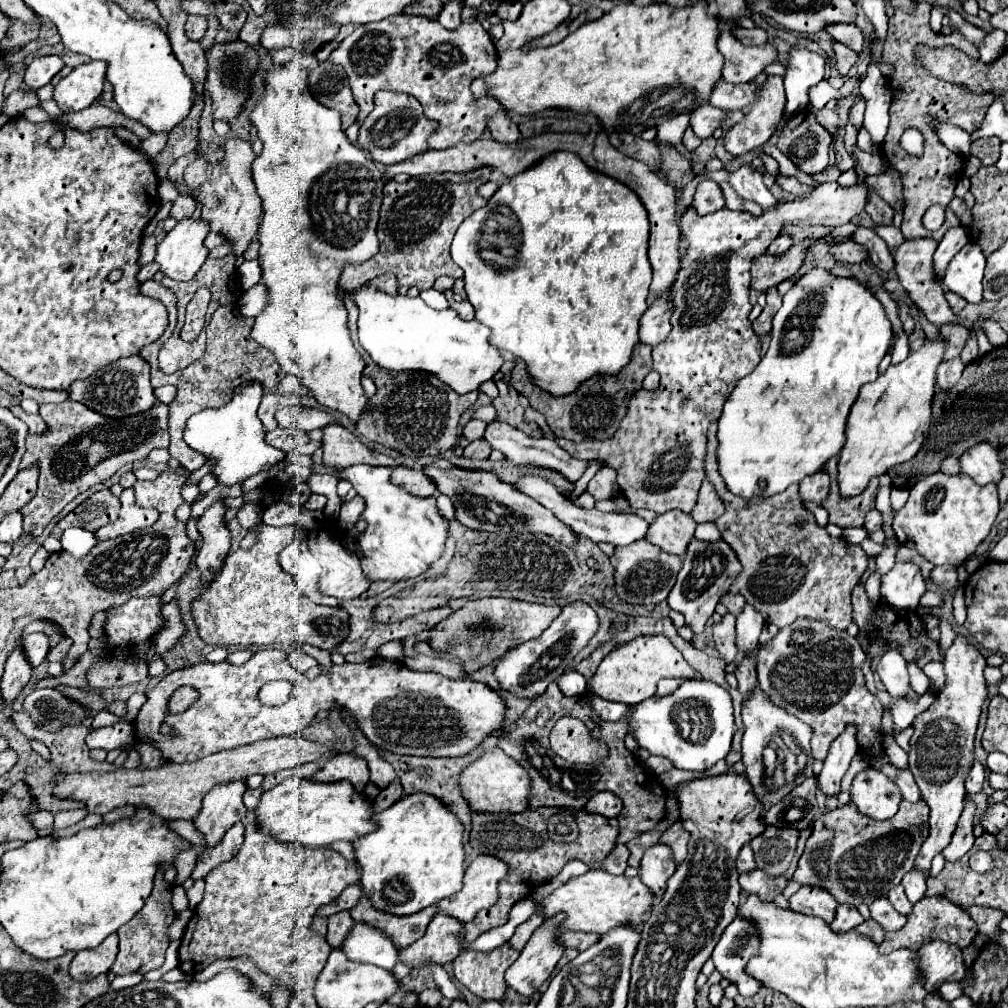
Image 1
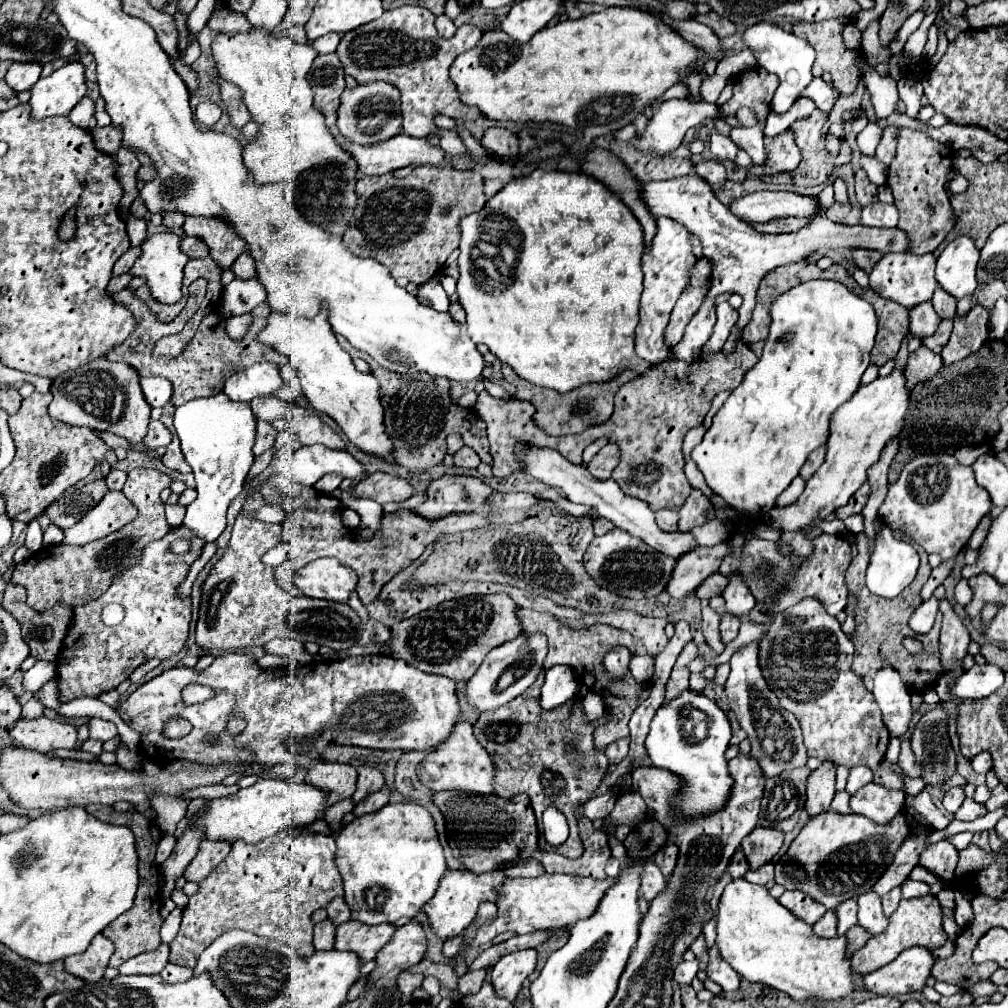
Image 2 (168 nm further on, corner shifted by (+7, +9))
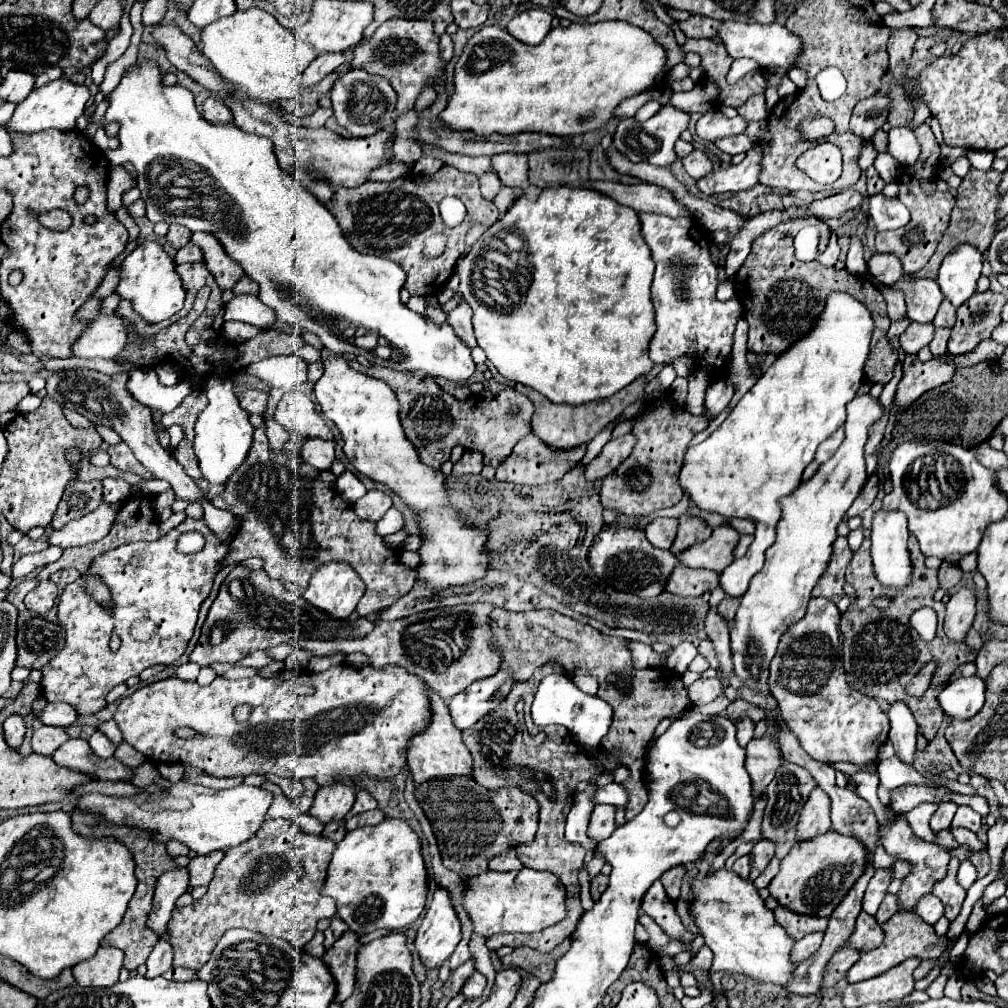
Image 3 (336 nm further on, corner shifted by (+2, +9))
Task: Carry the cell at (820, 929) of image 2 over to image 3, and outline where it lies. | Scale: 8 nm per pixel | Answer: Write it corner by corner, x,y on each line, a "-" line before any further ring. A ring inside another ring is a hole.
820,932
816,934
810,934
810,936
804,936
802,940
798,940
790,952
790,962
798,964
798,962
804,962
808,960
812,954
816,954
816,950
820,948
820,942
822,942
822,936

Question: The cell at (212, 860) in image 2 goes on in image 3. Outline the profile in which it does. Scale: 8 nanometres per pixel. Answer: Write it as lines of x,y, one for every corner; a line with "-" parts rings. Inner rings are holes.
210,852
206,856
196,856
188,864
188,874
190,874
190,886
208,886
214,874
214,868
222,860
224,852

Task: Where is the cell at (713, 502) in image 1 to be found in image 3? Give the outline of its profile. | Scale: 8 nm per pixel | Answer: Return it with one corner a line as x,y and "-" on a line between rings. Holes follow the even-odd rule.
682,514
678,518
678,536
670,548
672,554
680,554
684,550
688,550
690,546
694,544
700,544
704,542
706,538
710,538
712,534
712,528
708,528
700,518
692,518
692,516
686,516

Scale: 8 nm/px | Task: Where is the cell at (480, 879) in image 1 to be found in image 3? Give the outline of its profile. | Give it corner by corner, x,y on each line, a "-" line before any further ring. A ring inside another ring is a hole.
438,888
432,896
430,908
416,932
414,948
426,970
440,968
460,942
460,922
452,910
450,896

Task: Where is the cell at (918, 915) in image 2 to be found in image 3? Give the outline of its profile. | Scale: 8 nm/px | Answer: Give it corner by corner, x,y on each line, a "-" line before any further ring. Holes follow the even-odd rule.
896,912
888,922
882,924
882,930
884,930
884,942
876,950
870,950
858,958
858,962
846,974
848,982
862,982
862,980
874,978
886,970
902,964
908,958
936,960
948,946
948,938
938,936
934,932
934,928
930,924
922,922
916,912

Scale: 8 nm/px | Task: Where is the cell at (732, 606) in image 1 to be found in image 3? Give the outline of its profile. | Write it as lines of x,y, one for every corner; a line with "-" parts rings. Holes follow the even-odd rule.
676,566
666,580
664,592
678,594
678,596
702,596
708,590
718,586
718,574
706,570
692,570
686,566

